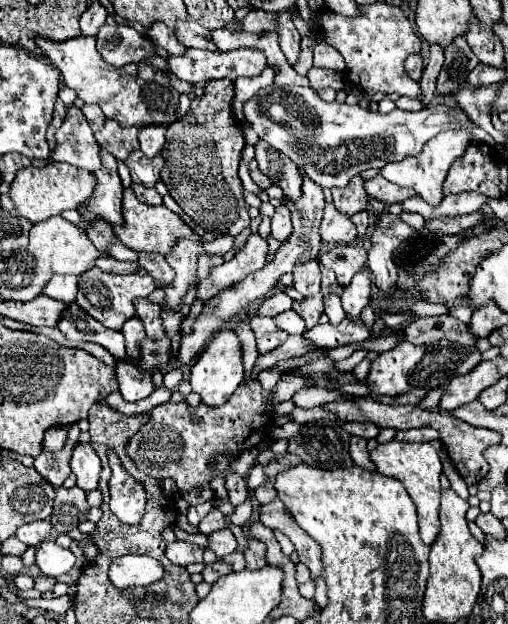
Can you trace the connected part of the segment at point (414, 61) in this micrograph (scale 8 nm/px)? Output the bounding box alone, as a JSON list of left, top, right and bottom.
[406,55,422,81]

